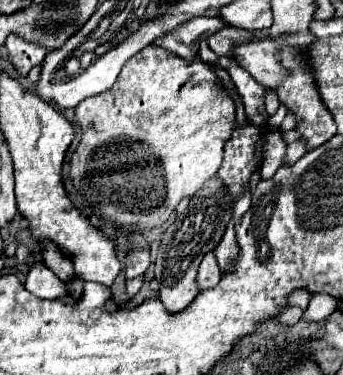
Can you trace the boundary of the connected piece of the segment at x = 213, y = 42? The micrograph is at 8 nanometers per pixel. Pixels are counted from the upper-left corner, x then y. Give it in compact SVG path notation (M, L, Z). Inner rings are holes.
M227 27L227 29L221 29L217 33L213 33L207 43L211 47L211 51L219 57L223 55L229 55L233 49L235 49L235 41L241 41L241 39L253 39L255 35L261 37L261 39L271 39L271 35L267 33L269 29L263 29L263 31L247 31L247 29L235 29L235 27Z

